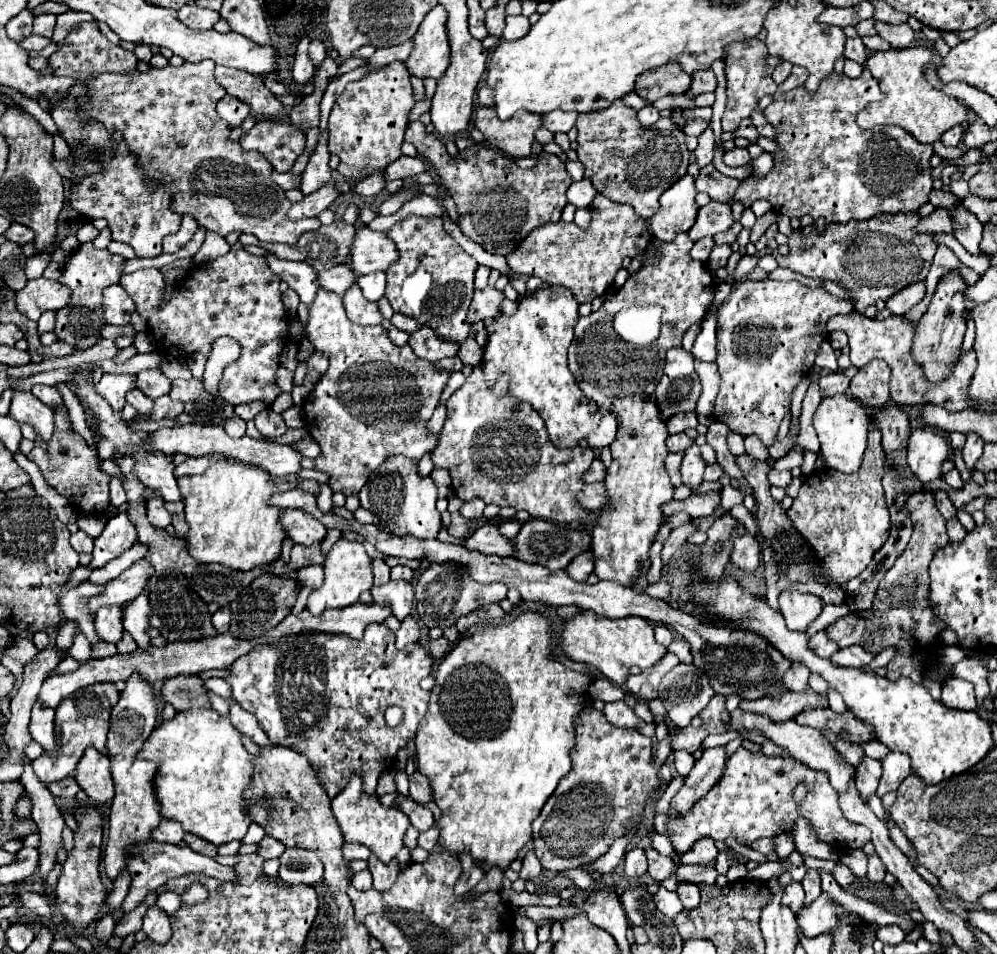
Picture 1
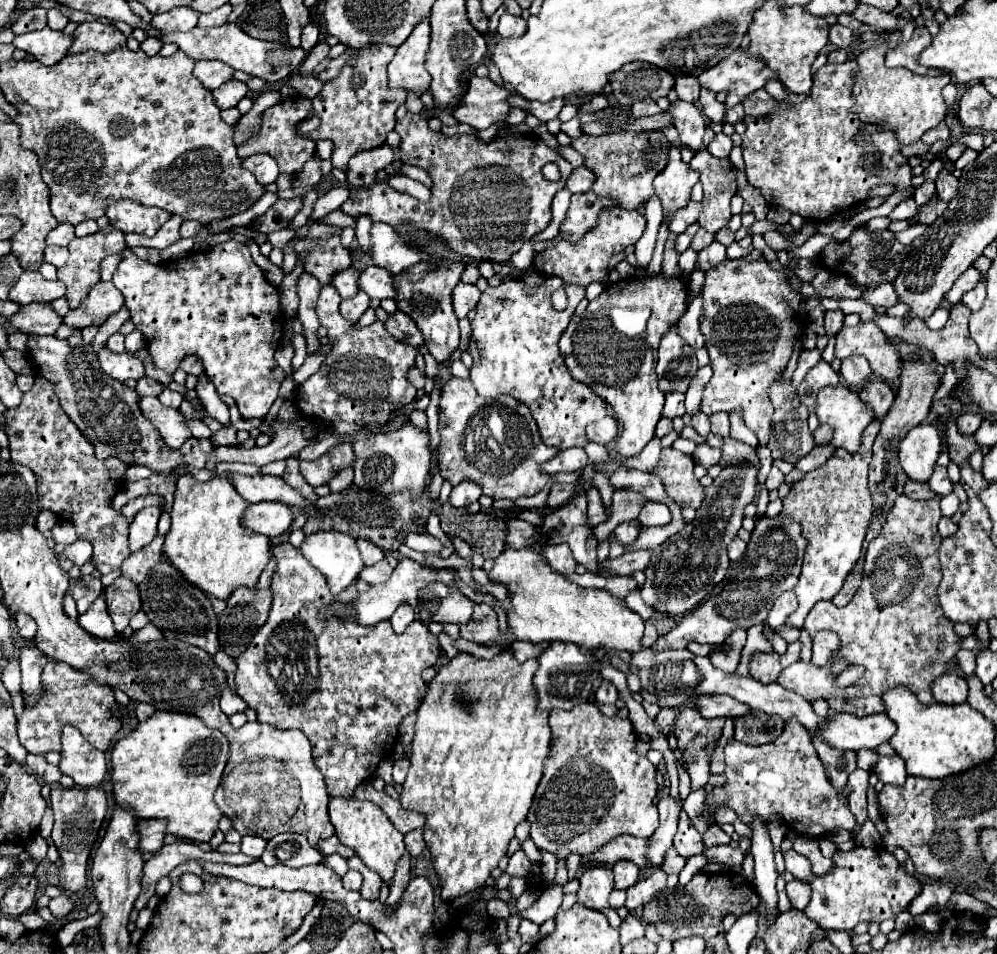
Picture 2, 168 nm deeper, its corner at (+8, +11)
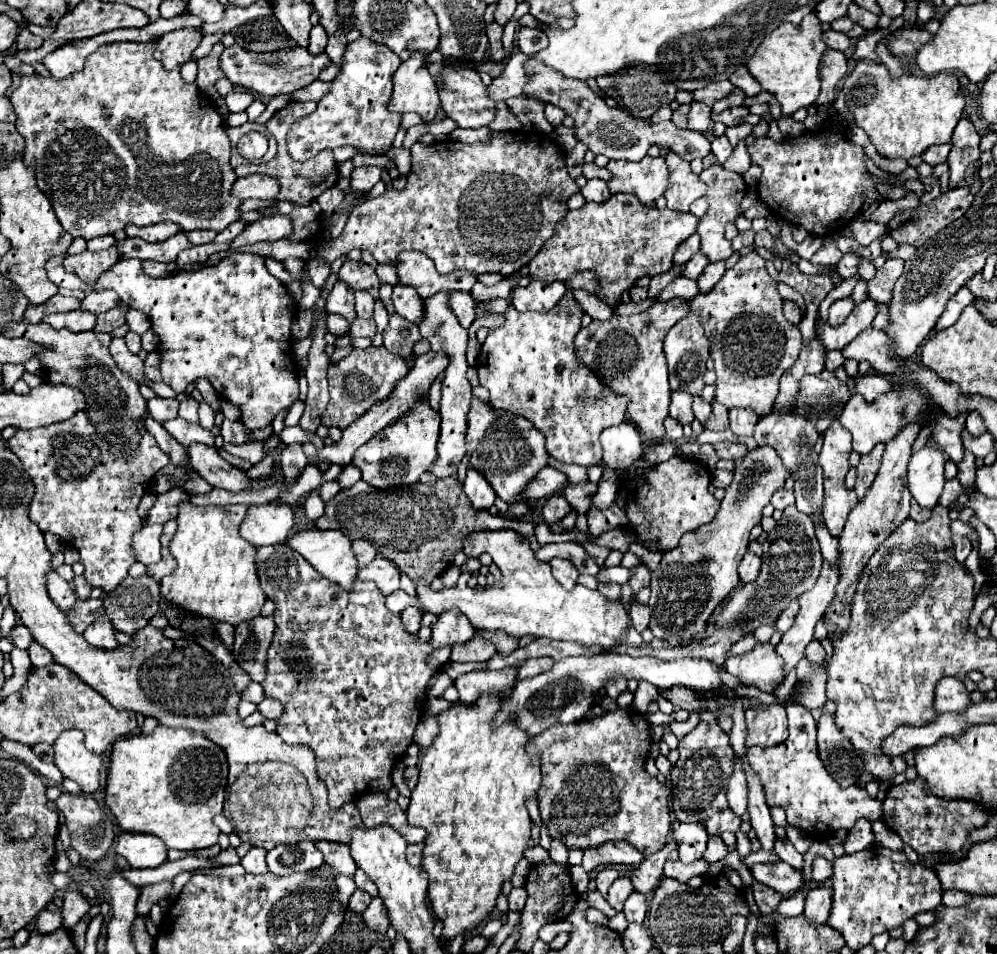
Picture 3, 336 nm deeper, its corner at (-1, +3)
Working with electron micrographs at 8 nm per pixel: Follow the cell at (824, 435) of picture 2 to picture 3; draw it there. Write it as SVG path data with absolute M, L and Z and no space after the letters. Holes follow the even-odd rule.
M834 421L826 433L824 433L824 445L820 451L820 465L824 469L824 503L822 503L822 517L824 517L824 525L828 527L828 531L834 537L840 537L844 523L850 515L850 511L856 507L856 493L852 489L844 487L844 475L850 469L848 463L848 455L852 451L852 437L848 433L848 429L844 429L838 421Z

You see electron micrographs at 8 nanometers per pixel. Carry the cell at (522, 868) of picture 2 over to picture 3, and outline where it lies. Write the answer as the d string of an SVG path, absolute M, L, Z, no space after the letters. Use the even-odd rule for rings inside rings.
M512 887L508 901L510 901L510 911L514 911L514 909L522 911L522 907L526 903L526 889L524 887Z

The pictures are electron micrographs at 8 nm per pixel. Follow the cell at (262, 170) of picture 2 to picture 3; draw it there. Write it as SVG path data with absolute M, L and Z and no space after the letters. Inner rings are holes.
M260 173L240 177L236 181L236 185L232 187L232 193L236 193L236 197L240 197L240 199L250 199L250 197L274 199L278 195L278 191L280 191L278 179L268 177L268 175L260 175Z

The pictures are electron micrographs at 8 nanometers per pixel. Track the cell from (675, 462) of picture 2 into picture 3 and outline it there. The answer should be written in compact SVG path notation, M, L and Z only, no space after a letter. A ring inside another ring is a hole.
M674 455L668 461L658 463L640 479L624 483L612 509L590 509L586 513L588 531L592 535L600 535L616 527L630 527L640 535L642 545L654 551L674 549L686 531L698 529L700 525L712 521L712 517L716 515L720 501L708 491L708 485L710 473L706 467L700 467L684 457Z

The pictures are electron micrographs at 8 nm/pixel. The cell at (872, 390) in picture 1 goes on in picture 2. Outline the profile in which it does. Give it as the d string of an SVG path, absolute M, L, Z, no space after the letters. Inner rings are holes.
M847 357L847 359L843 359L841 375L847 381L847 385L855 385L855 387L859 387L859 385L873 379L873 371L871 371L865 357Z

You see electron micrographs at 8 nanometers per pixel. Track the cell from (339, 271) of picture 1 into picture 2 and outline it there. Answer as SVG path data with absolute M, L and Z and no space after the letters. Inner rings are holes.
M349 267L335 275L333 287L339 291L341 299L351 299L355 293L359 293L359 271L355 267Z

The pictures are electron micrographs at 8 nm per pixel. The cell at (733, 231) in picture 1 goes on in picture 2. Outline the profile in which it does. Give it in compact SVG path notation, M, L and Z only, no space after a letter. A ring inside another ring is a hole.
M699 229L699 231L695 233L695 237L693 237L691 249L693 249L693 251L701 251L701 249L705 249L711 241L713 241L713 235L711 235L711 233L707 233L705 229Z

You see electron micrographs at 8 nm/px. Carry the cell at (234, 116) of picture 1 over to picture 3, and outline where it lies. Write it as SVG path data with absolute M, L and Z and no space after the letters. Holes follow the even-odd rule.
M230 91L226 97L224 97L226 105L228 105L228 111L230 113L236 113L236 111L246 111L246 107L254 101L252 93L240 93L240 91Z

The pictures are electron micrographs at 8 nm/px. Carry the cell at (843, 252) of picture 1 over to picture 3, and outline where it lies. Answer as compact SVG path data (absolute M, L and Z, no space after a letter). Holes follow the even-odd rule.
M886 259L884 267L876 271L876 275L868 281L868 295L874 301L890 303L892 301L892 289L896 279L902 275L904 261L902 259Z

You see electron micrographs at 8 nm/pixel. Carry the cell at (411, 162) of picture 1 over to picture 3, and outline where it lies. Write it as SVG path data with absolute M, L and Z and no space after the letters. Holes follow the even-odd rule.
M356 167L350 175L350 189L354 193L370 193L370 189L382 179L380 167Z

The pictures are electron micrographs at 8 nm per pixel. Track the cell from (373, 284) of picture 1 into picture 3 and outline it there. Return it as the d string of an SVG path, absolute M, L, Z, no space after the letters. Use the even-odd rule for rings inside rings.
M402 283L394 285L392 303L398 315L406 317L412 323L420 323L420 313L424 311L424 307L422 307L422 299L416 293L416 289L412 289L410 285L402 285Z

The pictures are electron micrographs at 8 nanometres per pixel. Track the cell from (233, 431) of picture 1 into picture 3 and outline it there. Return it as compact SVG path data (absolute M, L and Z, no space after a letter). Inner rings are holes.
M148 381L147 385L153 389L157 396L162 398L175 398L177 396L177 393L164 382L152 383L151 381Z

